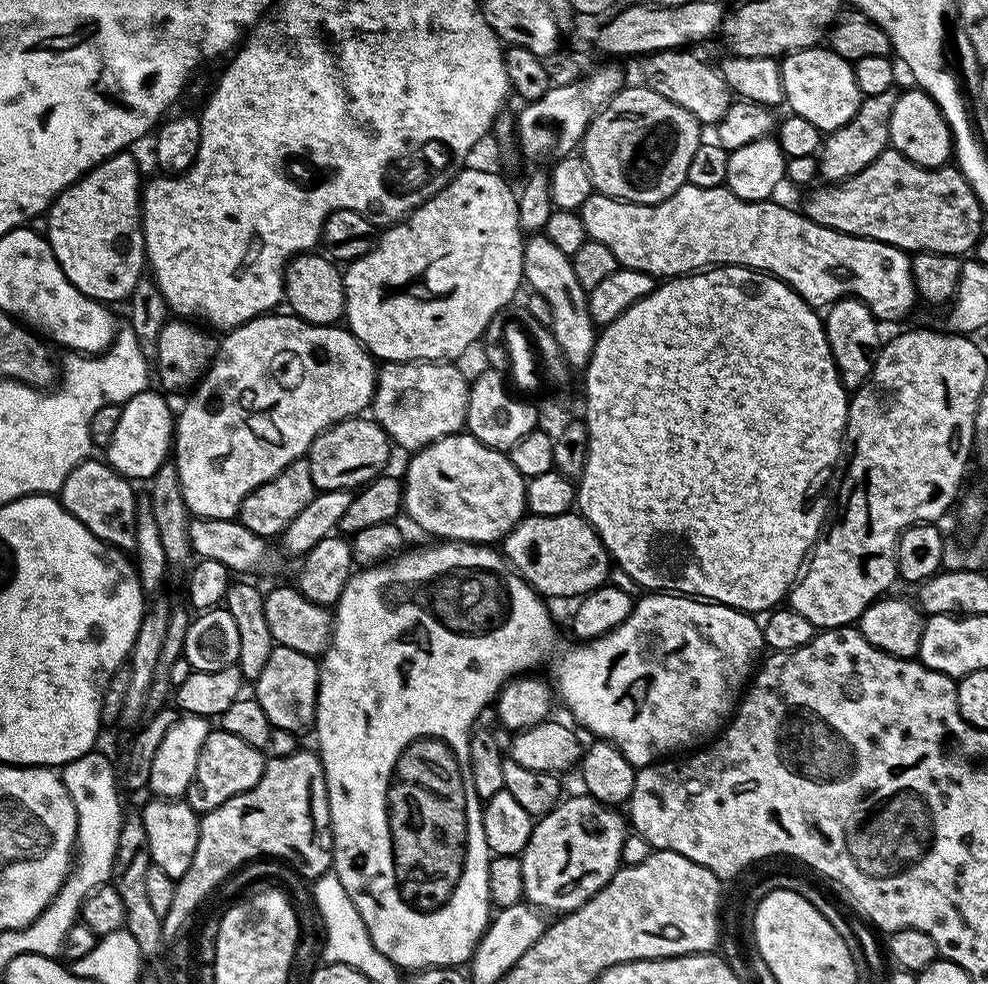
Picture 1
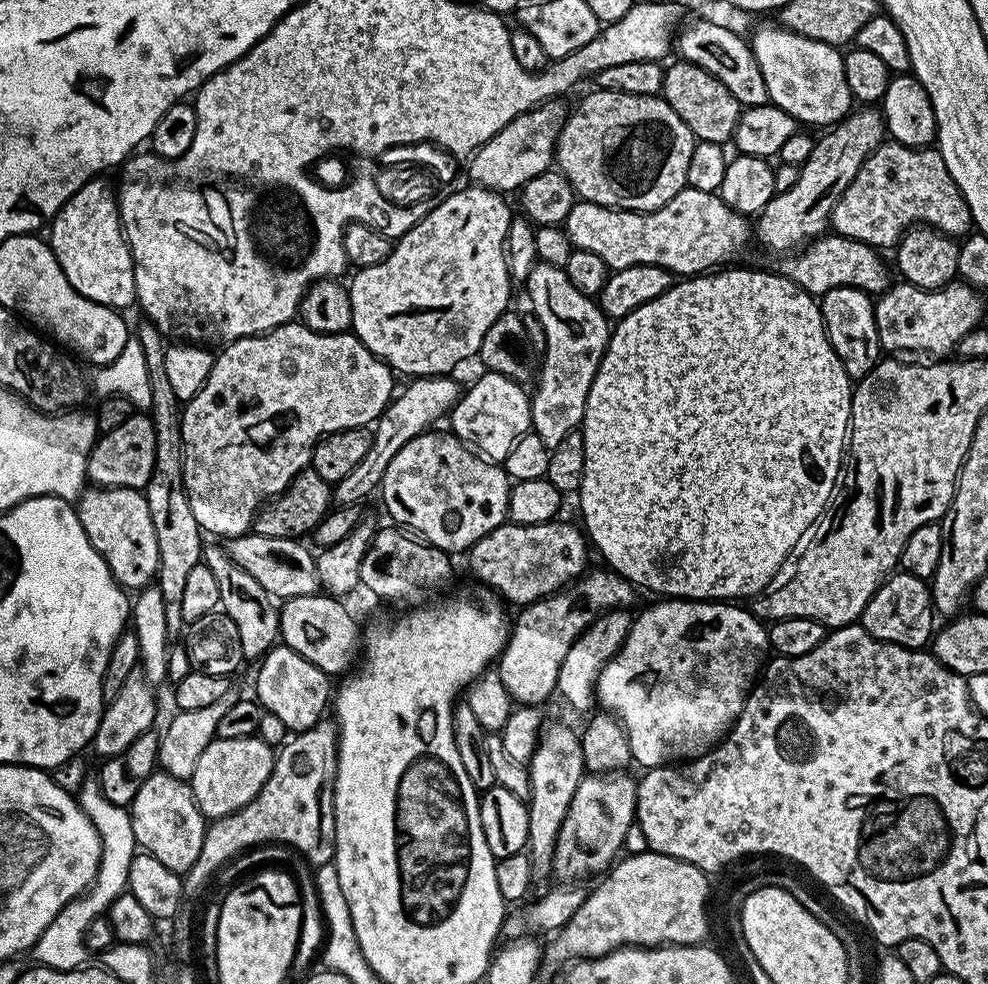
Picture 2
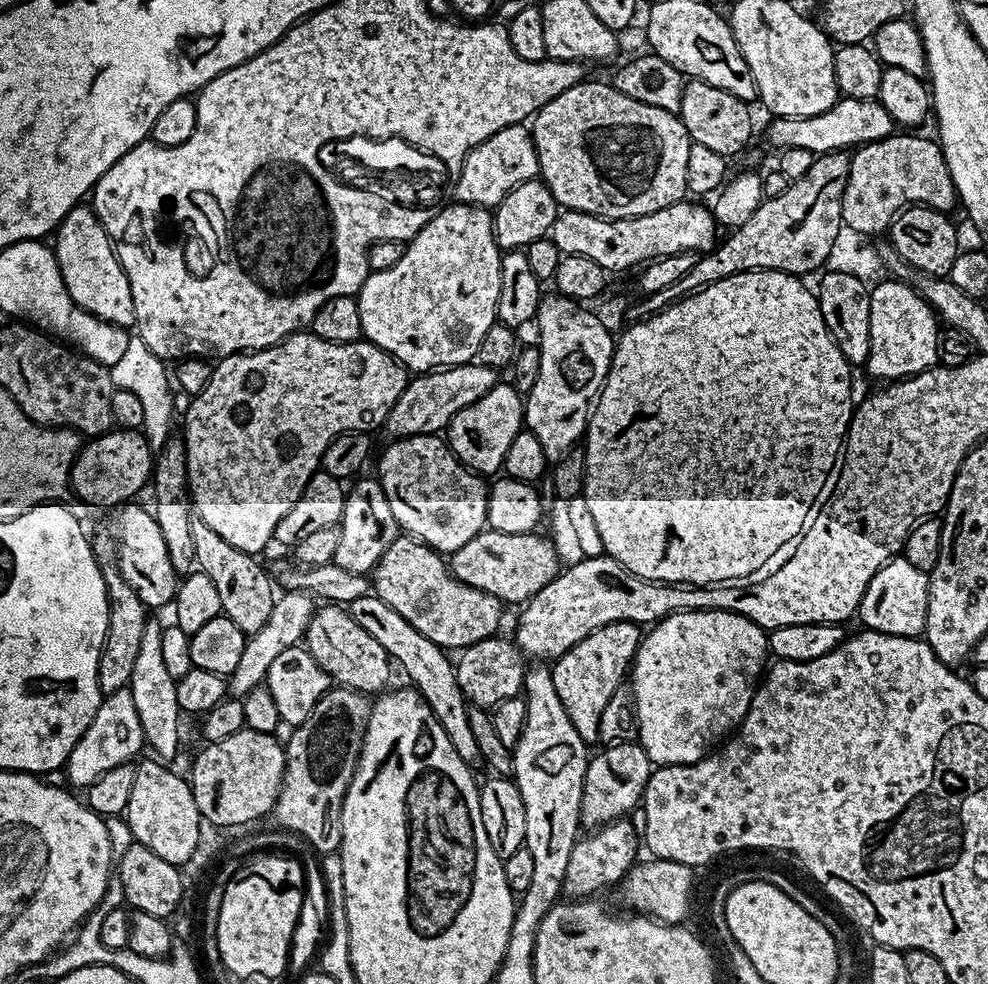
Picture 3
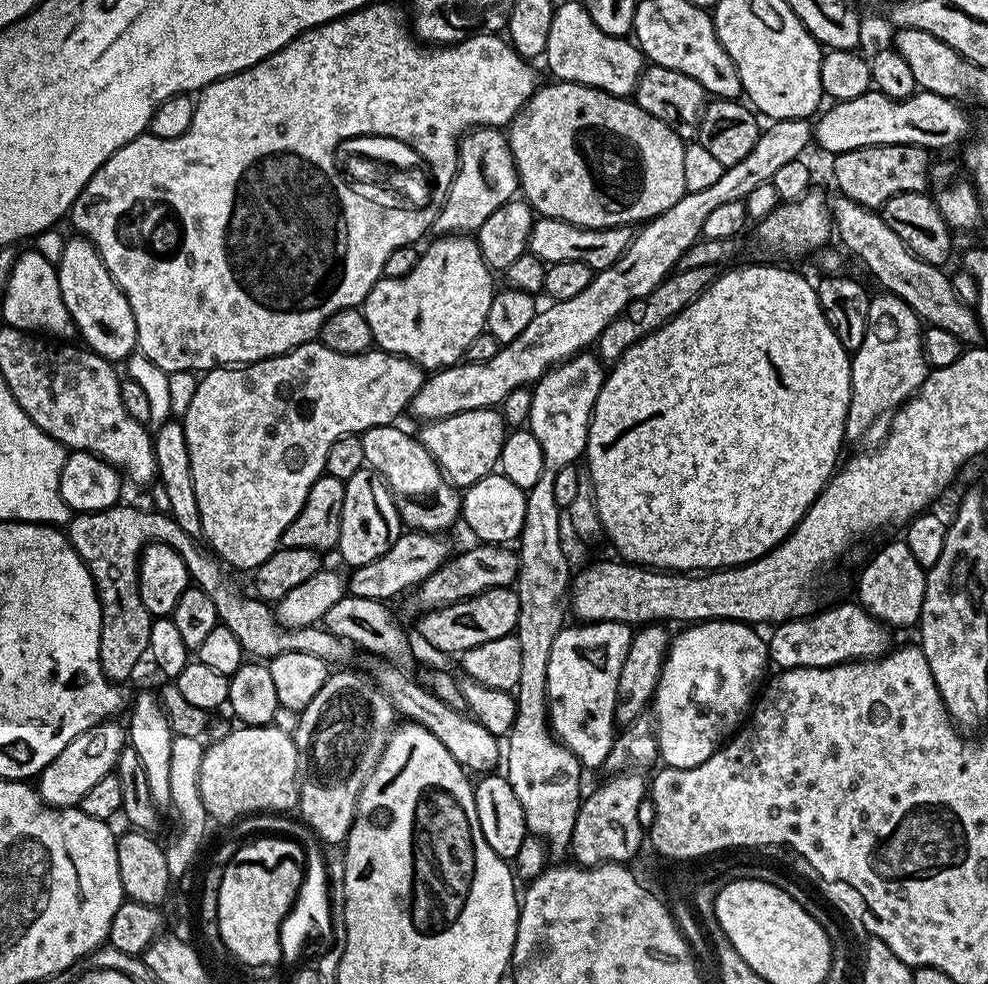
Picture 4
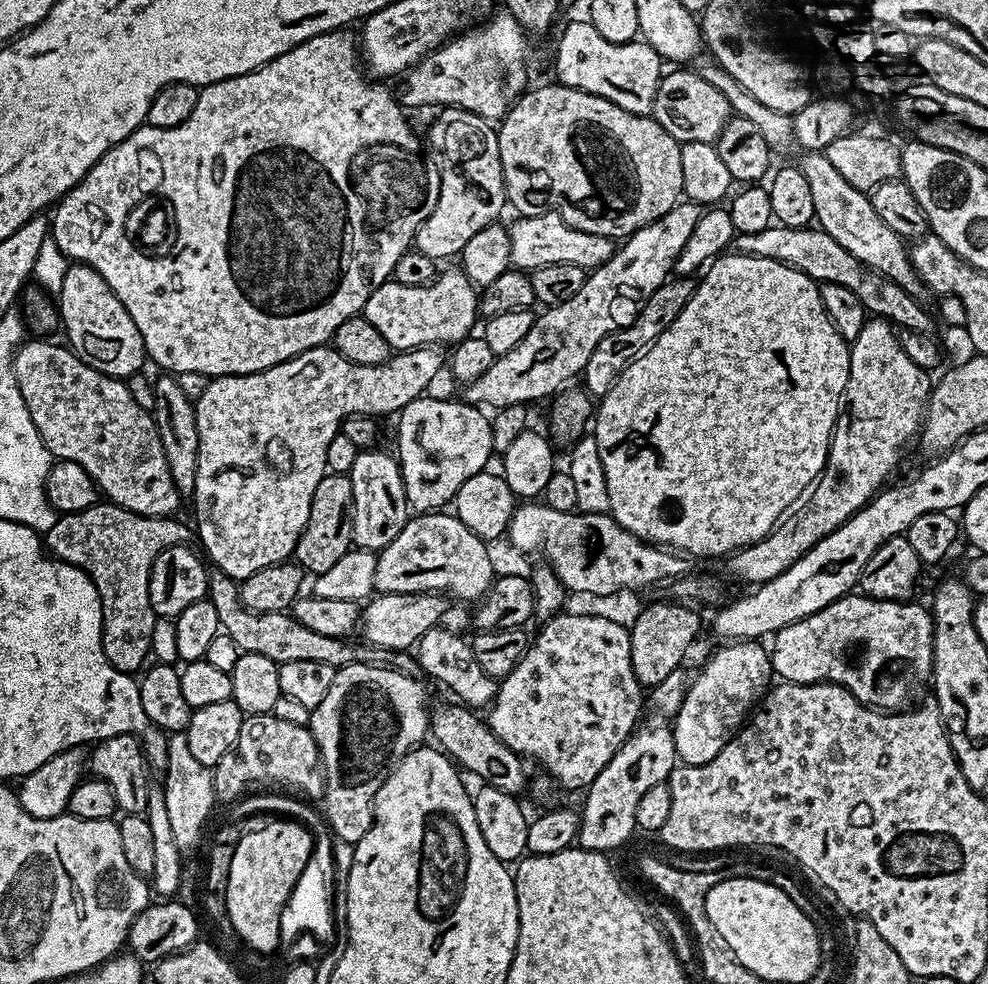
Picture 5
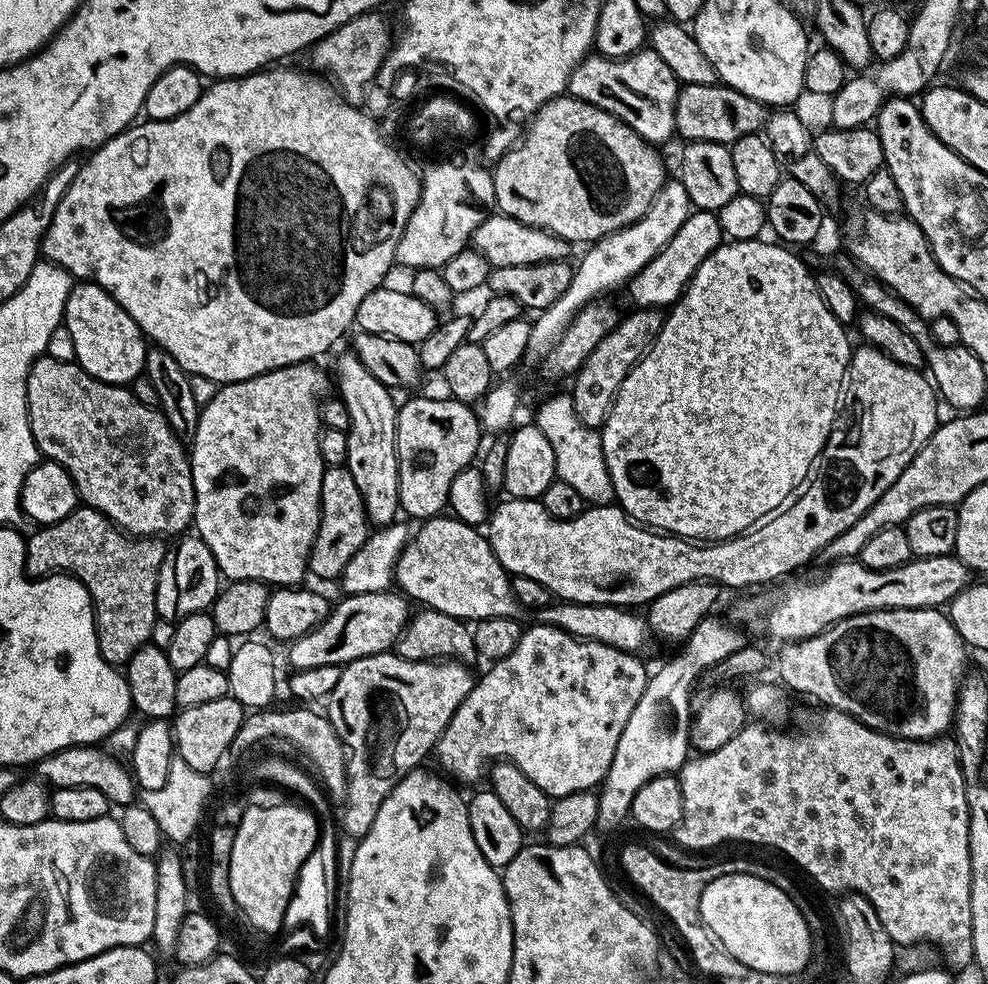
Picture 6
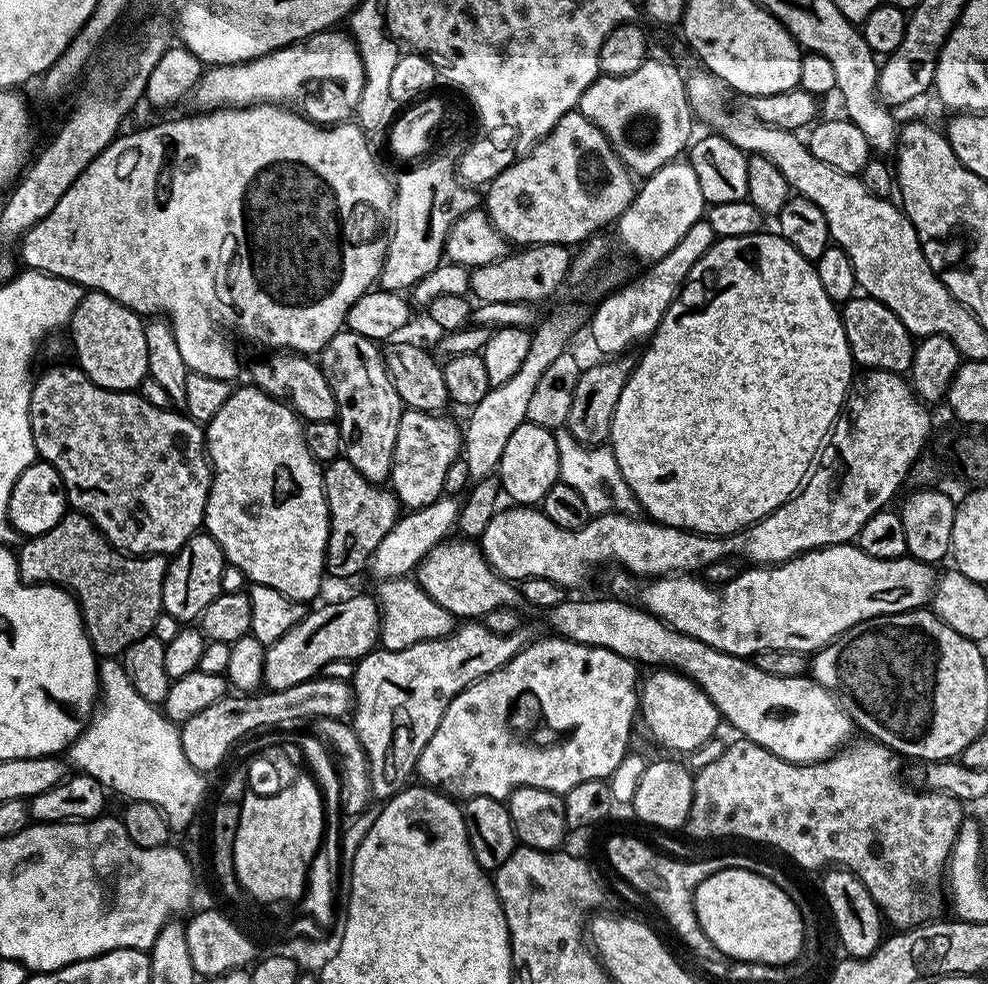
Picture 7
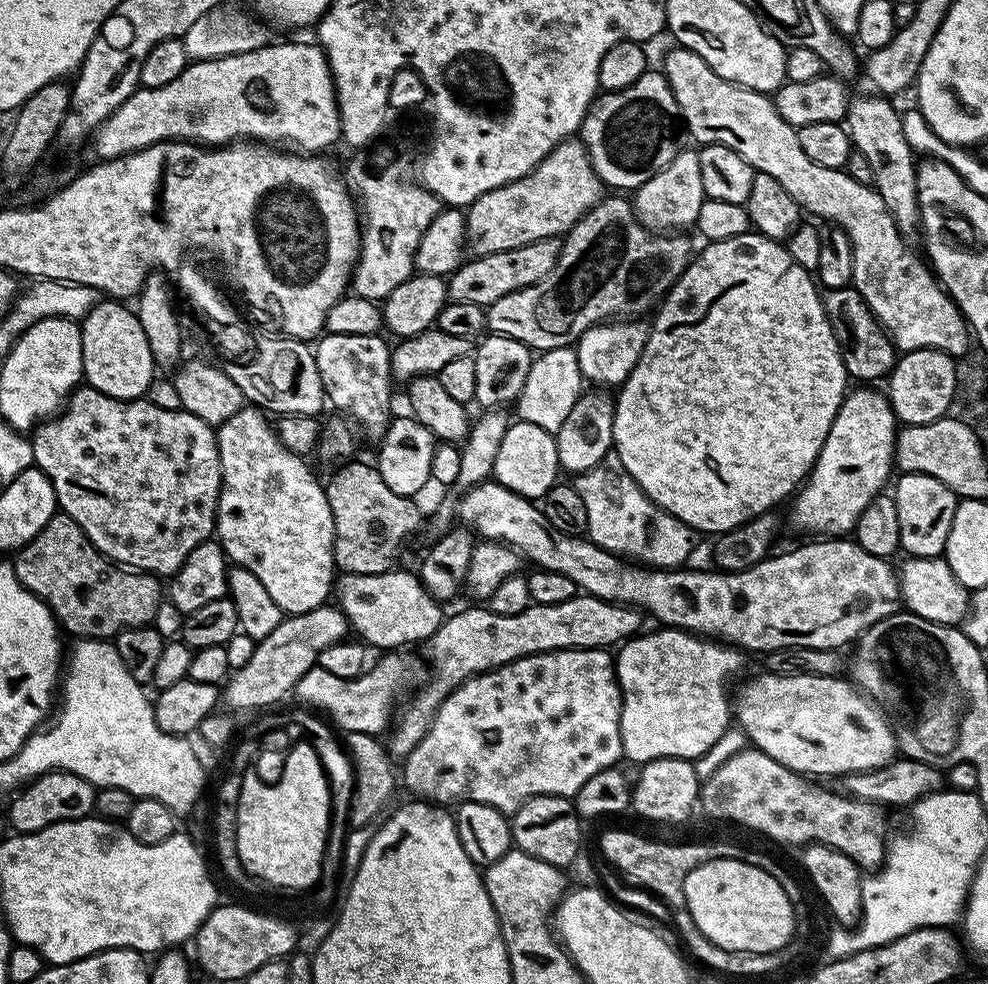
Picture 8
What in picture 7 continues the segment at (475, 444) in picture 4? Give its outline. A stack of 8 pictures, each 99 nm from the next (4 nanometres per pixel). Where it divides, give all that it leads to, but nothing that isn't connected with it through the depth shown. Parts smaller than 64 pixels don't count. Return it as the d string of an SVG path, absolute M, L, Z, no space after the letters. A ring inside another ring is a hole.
M413 408L401 411L398 438L394 446L390 488L405 509L425 508L441 499L446 470L462 452L462 428L447 420L447 415L419 412Z

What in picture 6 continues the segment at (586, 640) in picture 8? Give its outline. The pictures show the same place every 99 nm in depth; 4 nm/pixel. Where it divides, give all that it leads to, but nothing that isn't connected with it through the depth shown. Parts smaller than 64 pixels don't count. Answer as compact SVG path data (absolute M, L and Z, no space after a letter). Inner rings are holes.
M395 651L379 652L343 665L338 686L326 697L326 715L334 726L338 738L344 744L348 757L348 792L342 801L344 807L343 831L355 838L370 830L382 802L394 790L402 778L421 767L420 764L435 749L440 735L448 729L454 718L454 710L462 706L466 694L470 694L474 675L464 662L433 662L431 660L407 660Z

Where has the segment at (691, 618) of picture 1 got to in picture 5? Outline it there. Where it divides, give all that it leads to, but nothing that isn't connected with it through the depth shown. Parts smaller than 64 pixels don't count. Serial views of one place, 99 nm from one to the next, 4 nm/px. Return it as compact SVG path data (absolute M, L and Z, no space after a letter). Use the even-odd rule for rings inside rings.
M738 640L720 646L720 649L705 662L704 669L695 673L693 684L682 702L681 709L671 721L670 727L677 757L684 764L710 762L710 758L714 758L714 754L718 754L718 750L722 750L722 746L726 746L745 723L746 717L753 711L754 705L761 699L765 689L769 687L768 679L773 679L773 676L772 657L763 643L754 640Z

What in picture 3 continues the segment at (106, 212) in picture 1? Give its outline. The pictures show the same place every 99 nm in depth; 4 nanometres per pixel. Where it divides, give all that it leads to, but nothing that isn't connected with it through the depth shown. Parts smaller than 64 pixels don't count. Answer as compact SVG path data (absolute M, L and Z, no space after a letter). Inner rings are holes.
M81 202L64 216L60 227L55 229L54 251L60 273L70 298L82 310L108 324L128 330L136 323L134 294L130 294L130 282L116 257L116 250L106 230L100 224L95 210Z

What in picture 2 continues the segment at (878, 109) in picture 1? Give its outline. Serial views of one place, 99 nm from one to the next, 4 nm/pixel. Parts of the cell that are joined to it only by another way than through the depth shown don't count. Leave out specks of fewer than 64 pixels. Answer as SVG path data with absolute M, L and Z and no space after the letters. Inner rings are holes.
M860 106L836 121L824 137L816 140L810 158L799 165L798 182L790 190L777 192L754 220L754 240L772 252L792 254L825 235L830 228L830 217L836 200L854 182L854 174L874 154L879 144L885 143L884 117L875 107Z

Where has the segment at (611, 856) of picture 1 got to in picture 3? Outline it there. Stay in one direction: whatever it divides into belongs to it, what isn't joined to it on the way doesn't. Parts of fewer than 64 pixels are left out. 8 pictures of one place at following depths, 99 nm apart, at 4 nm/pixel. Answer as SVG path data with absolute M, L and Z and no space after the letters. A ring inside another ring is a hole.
M635 741L613 743L597 755L595 753L588 761L586 778L583 779L581 827L595 830L629 815L632 809L641 803L653 770L654 766L649 756Z

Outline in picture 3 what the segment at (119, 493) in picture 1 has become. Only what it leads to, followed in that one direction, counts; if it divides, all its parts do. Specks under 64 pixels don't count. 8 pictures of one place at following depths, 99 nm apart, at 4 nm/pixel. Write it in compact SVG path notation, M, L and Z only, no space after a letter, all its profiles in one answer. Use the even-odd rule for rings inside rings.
M140 502L121 504L114 512L116 516L114 535L120 573L122 578L126 578L128 585L136 591L145 608L155 610L164 608L167 604L169 607L176 599L178 575L173 563L170 562L166 541L162 538L162 532L153 513L147 507L144 509L142 505L136 503Z

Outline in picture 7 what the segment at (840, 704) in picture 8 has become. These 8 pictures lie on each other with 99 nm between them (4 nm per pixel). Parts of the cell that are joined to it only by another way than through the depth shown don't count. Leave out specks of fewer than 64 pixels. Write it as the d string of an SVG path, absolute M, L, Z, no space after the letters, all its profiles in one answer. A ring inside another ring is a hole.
M565 598L561 604L547 609L546 616L548 616L548 624L552 627L551 631L565 640L573 640L579 644L585 644L586 646L594 646L595 648L605 648L610 650L614 654L618 654L622 658L635 662L637 665L643 666L643 664L652 664L648 666L663 666L668 670L675 670L677 672L683 672L684 675L691 678L699 688L704 691L709 698L712 699L712 705L720 711L721 717L725 721L728 720L737 728L739 735L746 740L753 740L758 746L762 746L766 750L770 750L778 758L782 758L786 762L794 762L795 764L813 764L819 760L827 760L829 756L833 756L835 752L839 752L841 748L845 747L849 743L850 737L848 735L854 732L854 725L851 718L847 716L840 704L836 700L835 696L831 692L827 692L826 689L820 684L817 684L815 680L809 678L807 675L801 674L798 676L787 676L786 678L778 678L774 674L766 674L766 670L758 670L758 666L751 659L743 656L735 656L734 654L726 654L722 650L718 650L714 646L706 646L706 642L698 642L698 638L690 638L686 634L682 634L678 630L674 630L668 624L664 624L658 619L657 616L652 616L649 612L645 612L643 607L637 606L635 603L627 604L627 599L624 598L612 598L616 600L572 600L572 598Z

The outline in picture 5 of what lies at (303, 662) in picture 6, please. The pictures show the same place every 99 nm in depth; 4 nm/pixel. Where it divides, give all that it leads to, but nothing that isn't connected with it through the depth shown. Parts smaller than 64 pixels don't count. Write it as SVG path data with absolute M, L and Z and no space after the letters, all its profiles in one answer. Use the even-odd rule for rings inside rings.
M382 592L363 605L358 621L363 639L374 648L403 652L411 649L426 630L437 627L450 603L447 595L438 592Z

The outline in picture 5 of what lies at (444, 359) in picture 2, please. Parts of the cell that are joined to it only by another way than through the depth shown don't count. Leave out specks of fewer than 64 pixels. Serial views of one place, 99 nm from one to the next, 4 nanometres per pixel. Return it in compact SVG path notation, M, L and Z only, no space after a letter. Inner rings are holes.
M456 270L453 276L437 275L431 284L420 288L402 286L386 282L375 288L364 304L363 315L388 340L396 350L423 348L425 346L448 346L464 340L478 320L479 295L477 289L468 281L463 271Z

